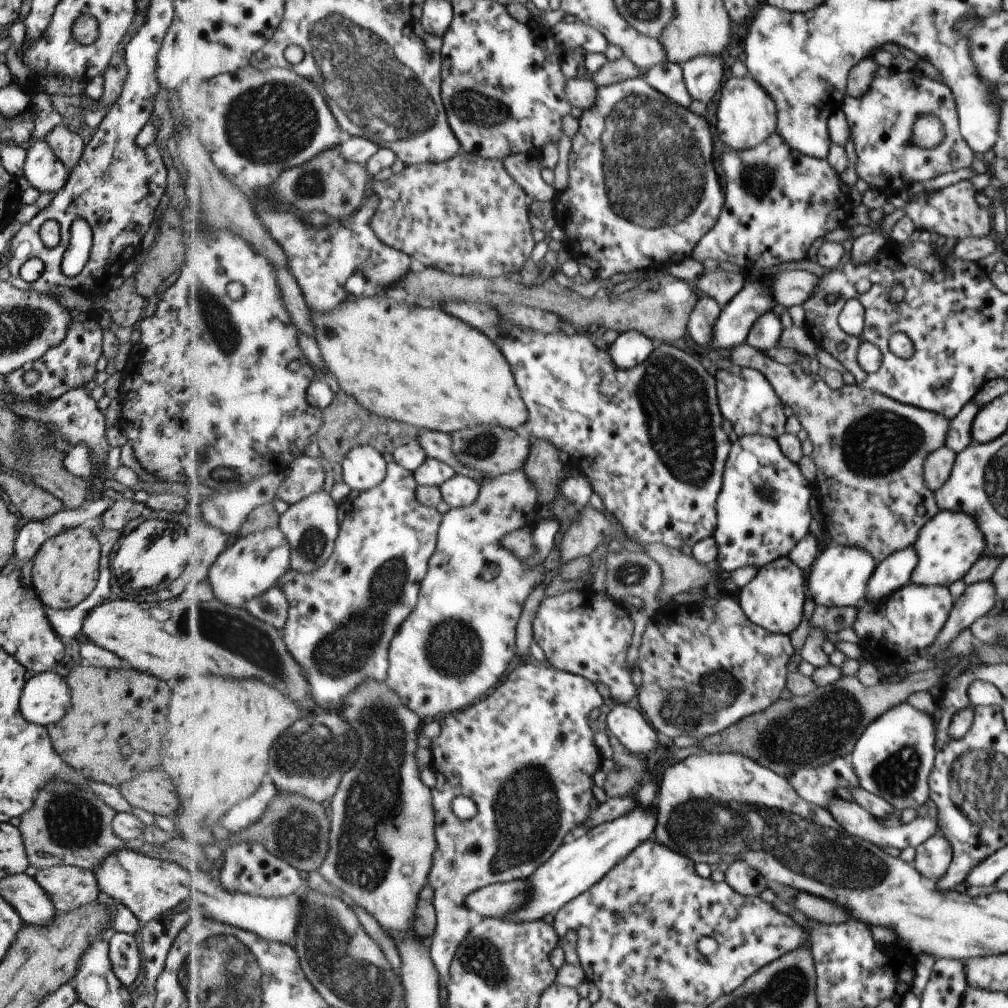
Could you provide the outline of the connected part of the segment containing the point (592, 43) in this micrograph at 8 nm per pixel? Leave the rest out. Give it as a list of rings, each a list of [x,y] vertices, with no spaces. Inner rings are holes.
[[[568,18],[568,22],[557,23],[553,32],[556,40],[570,50],[581,48],[586,53],[606,53],[610,46],[601,30],[578,19]]]

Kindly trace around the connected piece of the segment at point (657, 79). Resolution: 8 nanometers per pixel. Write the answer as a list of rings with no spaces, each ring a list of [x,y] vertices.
[[[673,62],[657,64],[645,74],[646,81],[652,88],[661,94],[665,94],[670,101],[681,104],[683,108],[691,106],[693,98],[685,86],[684,72],[682,66]]]

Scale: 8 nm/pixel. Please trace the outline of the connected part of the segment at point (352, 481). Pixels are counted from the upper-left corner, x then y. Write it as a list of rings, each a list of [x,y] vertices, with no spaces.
[[[356,446],[343,460],[342,478],[351,489],[363,493],[388,479],[388,464],[383,453],[371,446]]]

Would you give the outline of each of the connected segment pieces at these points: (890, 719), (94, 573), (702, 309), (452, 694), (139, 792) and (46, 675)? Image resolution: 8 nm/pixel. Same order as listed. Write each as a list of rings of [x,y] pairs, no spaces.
[[[907,703],[897,704],[889,708],[884,715],[879,716],[873,723],[865,728],[863,735],[857,740],[853,753],[850,755],[853,764],[853,773],[856,774],[859,787],[866,792],[879,796],[885,802],[889,802],[897,813],[901,813],[905,808],[917,808],[927,800],[927,774],[931,771],[933,760],[936,757],[936,737],[933,734],[933,722],[931,716],[925,712],[915,710]]]
[[[80,526],[67,528],[47,538],[33,556],[30,574],[32,589],[45,607],[66,610],[74,608],[89,596],[98,580],[100,546],[97,535]]]
[[[701,293],[695,310],[689,316],[689,335],[701,347],[713,342],[715,322],[721,316],[722,307],[707,294]]]
[[[517,470],[517,472],[506,473],[483,480],[480,488],[480,496],[477,501],[470,506],[460,508],[450,508],[443,516],[443,522],[438,533],[437,551],[433,554],[432,560],[429,560],[429,572],[423,582],[421,582],[420,600],[418,606],[409,616],[409,619],[401,626],[400,631],[396,635],[396,639],[392,641],[390,652],[390,668],[386,684],[389,688],[393,688],[397,692],[397,696],[401,698],[401,702],[413,710],[417,716],[423,718],[427,722],[427,718],[439,718],[445,714],[452,714],[477,704],[484,700],[491,690],[495,690],[495,686],[499,686],[501,678],[506,678],[505,674],[509,672],[511,662],[515,662],[517,654],[517,626],[521,619],[527,598],[531,596],[533,590],[545,578],[545,566],[539,568],[529,568],[523,559],[517,558],[513,552],[509,552],[507,548],[501,546],[501,540],[516,532],[518,529],[526,528],[534,524],[533,516],[537,514],[537,502],[539,502],[539,490],[537,486],[529,480],[525,470]]]
[[[153,767],[129,782],[121,784],[118,792],[132,808],[137,808],[152,815],[173,818],[179,806],[175,786],[163,769]]]
[[[51,671],[37,674],[24,683],[18,706],[25,721],[45,727],[63,718],[69,700],[64,678]]]

